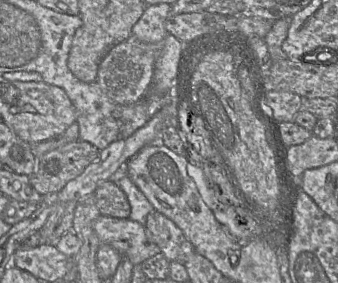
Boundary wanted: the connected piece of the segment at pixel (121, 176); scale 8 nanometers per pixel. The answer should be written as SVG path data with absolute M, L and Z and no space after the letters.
M126 164L120 166L118 171L112 176L111 181L120 187L127 197L131 209L129 219L145 226L147 215L154 208L146 196L129 178Z

